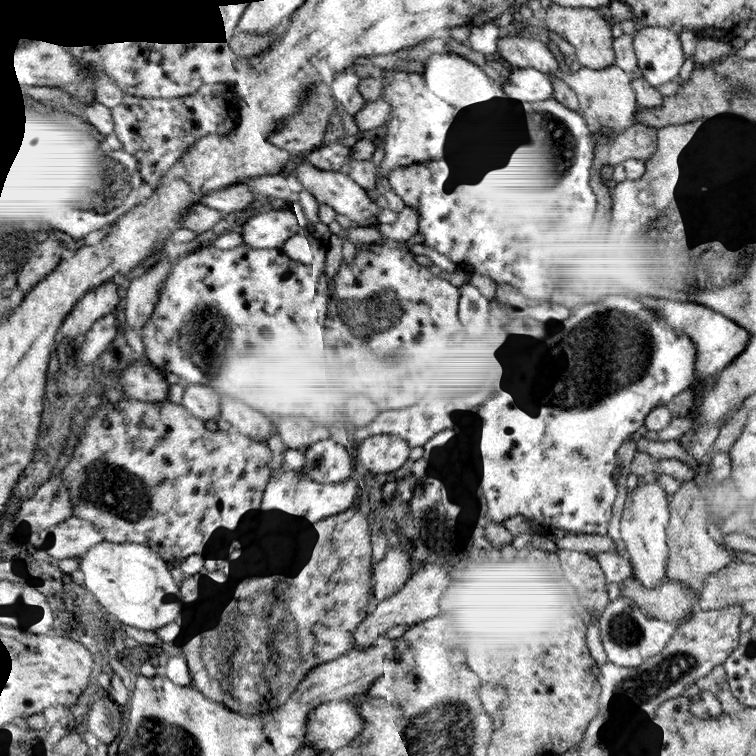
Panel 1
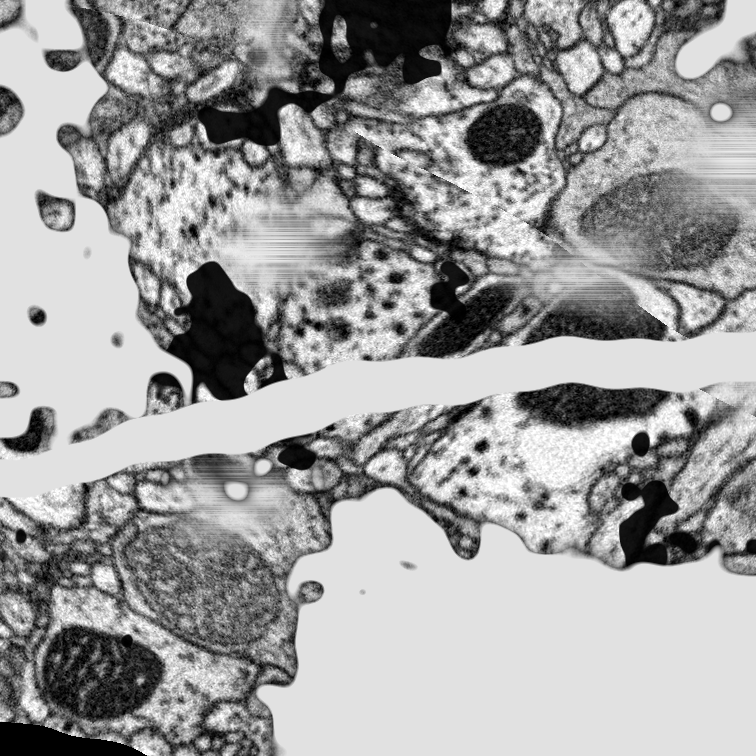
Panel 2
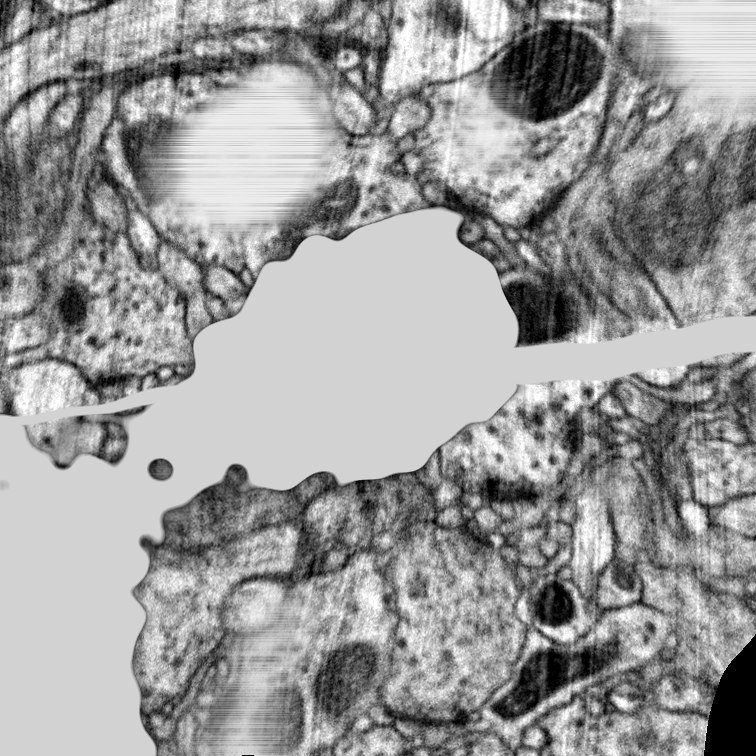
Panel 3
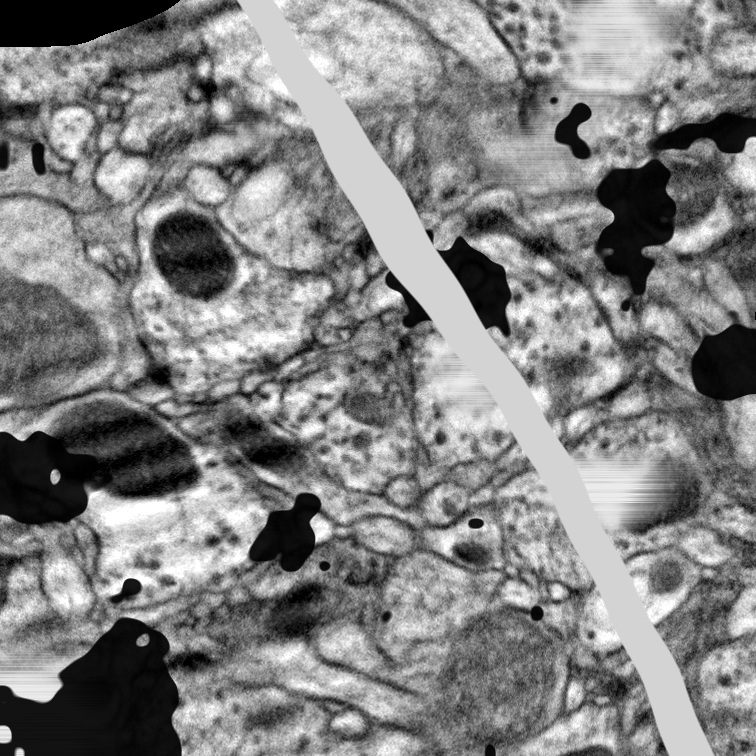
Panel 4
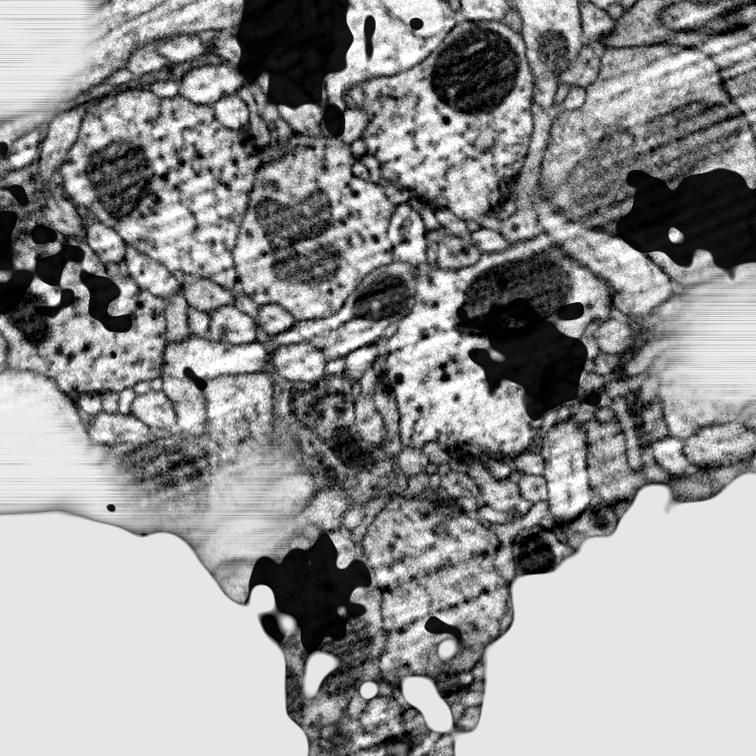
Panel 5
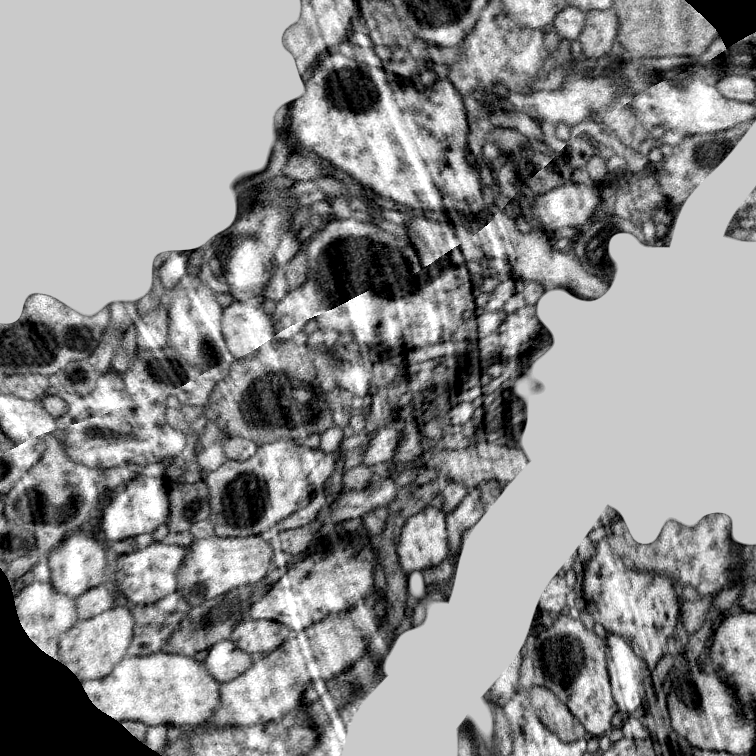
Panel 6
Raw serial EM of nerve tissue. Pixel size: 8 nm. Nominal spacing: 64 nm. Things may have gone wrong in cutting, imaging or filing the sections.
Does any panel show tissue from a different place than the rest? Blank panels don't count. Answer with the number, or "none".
6

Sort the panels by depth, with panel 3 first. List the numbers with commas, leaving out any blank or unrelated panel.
3, 5, 1, 4, 2

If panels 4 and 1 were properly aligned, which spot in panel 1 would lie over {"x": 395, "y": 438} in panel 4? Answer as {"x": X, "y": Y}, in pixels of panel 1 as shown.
{"x": 355, "y": 349}

